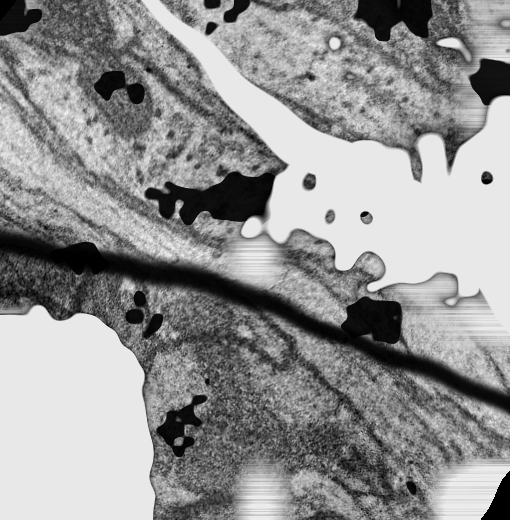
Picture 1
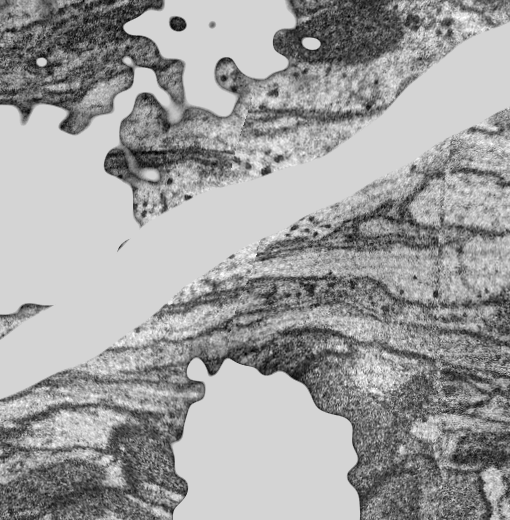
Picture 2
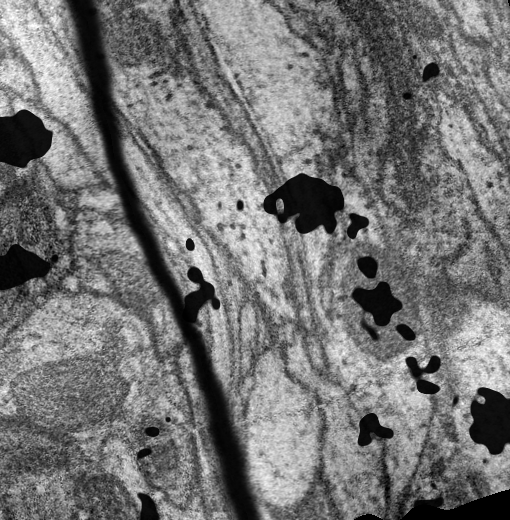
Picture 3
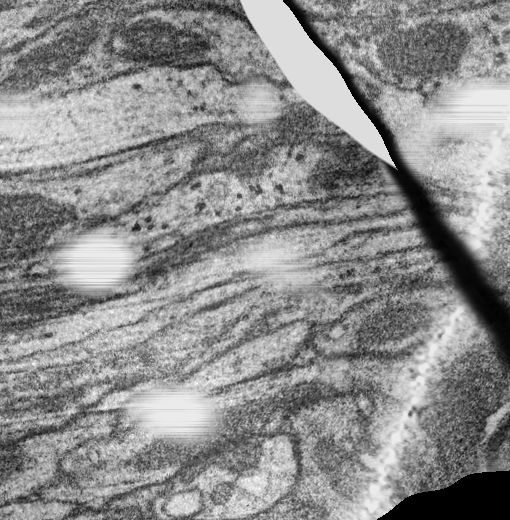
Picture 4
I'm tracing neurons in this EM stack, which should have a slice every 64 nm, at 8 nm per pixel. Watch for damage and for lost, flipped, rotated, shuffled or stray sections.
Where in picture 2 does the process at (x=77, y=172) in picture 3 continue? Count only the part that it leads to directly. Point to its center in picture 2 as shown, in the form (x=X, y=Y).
(x=87, y=428)

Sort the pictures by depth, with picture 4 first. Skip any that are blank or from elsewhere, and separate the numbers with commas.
4, 3, 1, 2

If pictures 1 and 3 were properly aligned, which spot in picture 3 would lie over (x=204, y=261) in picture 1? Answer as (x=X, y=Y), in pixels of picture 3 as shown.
(x=155, y=199)

